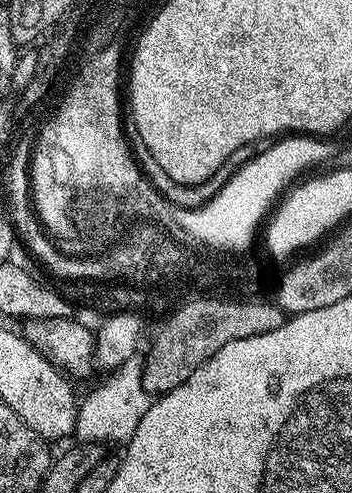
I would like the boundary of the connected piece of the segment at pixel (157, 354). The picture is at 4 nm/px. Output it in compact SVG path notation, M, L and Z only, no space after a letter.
M226 296L191 297L159 328L140 369L141 389L151 396L168 393L184 384L184 380L188 380L188 376L192 376L192 372L196 372L196 368L203 366L209 358L216 356L224 344L272 332L270 318L274 318L274 308L258 310L258 304L238 303Z

